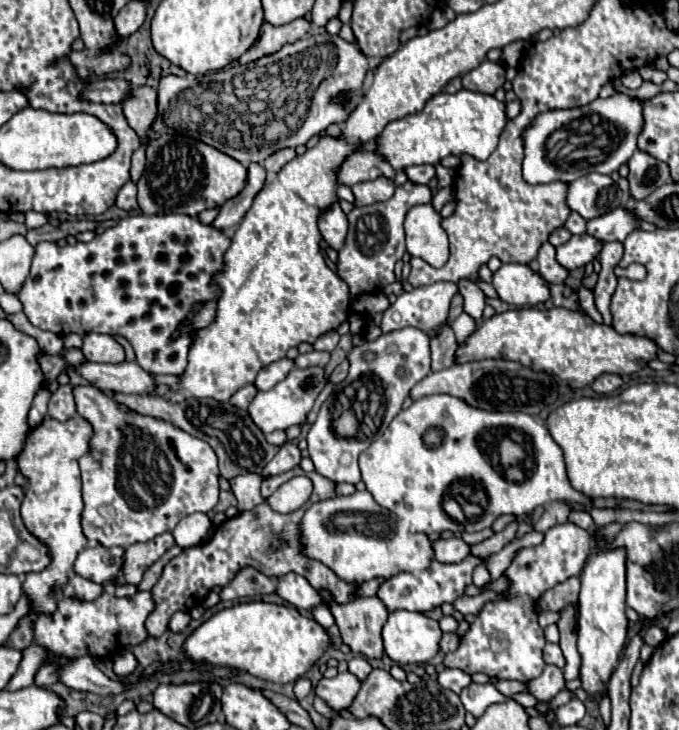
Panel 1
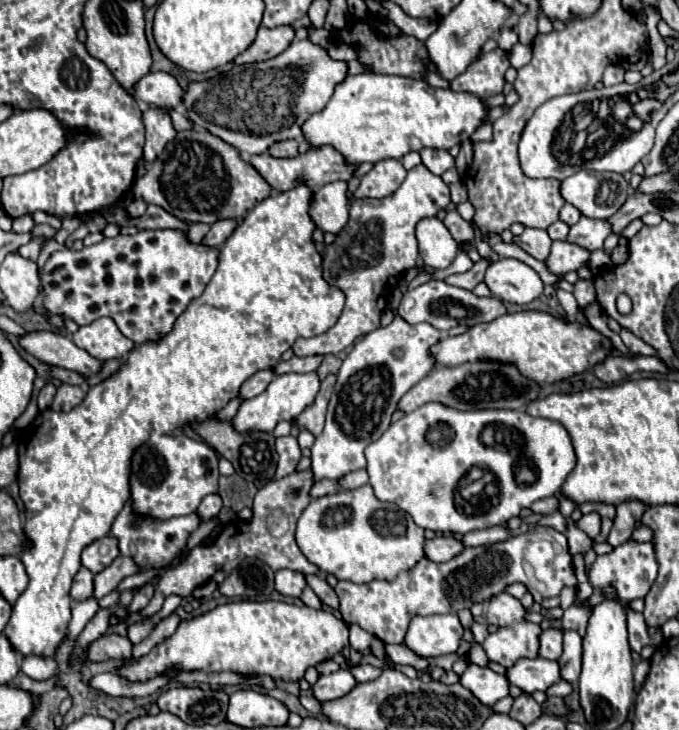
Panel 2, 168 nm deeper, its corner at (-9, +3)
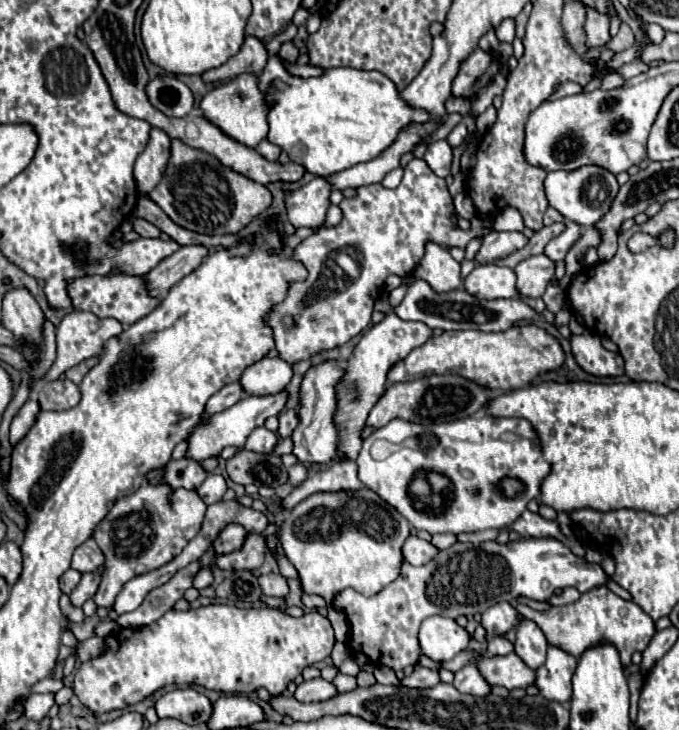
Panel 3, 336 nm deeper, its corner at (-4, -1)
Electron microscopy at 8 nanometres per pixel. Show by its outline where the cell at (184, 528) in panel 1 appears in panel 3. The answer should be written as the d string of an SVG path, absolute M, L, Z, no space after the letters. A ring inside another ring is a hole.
M208 475L206 483L202 483L202 487L198 487L198 495L202 497L202 501L206 505L218 503L222 499L222 495L226 493L226 481L222 475Z

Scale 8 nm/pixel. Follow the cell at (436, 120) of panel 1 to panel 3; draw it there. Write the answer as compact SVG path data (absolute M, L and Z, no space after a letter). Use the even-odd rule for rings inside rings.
M272 55L264 71L258 75L258 79L262 91L266 91L266 99L274 101L274 107L270 109L268 115L268 123L270 123L268 139L274 145L282 147L282 151L290 155L290 161L304 165L308 173L320 177L328 177L344 169L350 169L358 163L372 161L398 139L402 129L406 129L412 123L422 125L432 119L428 111L416 109L410 103L406 103L398 87L378 71L356 71L352 67L336 67L336 69L328 69L322 77L300 79L286 71L280 55Z

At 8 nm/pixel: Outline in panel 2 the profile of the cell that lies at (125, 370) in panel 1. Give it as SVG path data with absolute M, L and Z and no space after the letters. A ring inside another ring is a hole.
M27 331L19 337L19 345L33 357L77 371L81 375L95 375L101 369L101 361L79 349L69 337L55 331Z

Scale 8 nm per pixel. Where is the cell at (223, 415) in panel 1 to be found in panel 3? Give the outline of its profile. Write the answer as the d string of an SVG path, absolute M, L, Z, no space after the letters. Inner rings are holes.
M238 449L232 459L226 461L228 477L234 483L248 485L254 483L258 487L280 487L288 481L286 467L278 455L264 455L248 449Z

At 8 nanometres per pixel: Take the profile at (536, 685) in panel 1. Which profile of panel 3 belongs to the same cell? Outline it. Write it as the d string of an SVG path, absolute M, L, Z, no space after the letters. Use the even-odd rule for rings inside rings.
M462 651L454 659L440 663L440 667L450 671L458 671L468 663L474 663L482 671L484 679L490 685L502 685L508 691L526 689L536 683L536 671L526 667L526 663L522 663L522 659L518 659L516 653L510 653L506 657L490 657L488 659L482 653Z

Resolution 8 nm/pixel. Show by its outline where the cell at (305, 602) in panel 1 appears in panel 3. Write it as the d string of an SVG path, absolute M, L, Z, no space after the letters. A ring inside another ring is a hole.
M268 573L268 575L260 575L258 581L260 581L260 587L262 587L264 595L286 597L286 595L290 593L290 589L288 589L288 581L286 581L282 575Z

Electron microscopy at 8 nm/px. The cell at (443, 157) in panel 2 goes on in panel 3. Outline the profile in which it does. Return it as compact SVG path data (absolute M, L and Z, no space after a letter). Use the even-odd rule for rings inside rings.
M434 141L426 147L424 161L432 169L434 175L446 177L450 173L450 163L452 163L452 149L448 147L446 141Z

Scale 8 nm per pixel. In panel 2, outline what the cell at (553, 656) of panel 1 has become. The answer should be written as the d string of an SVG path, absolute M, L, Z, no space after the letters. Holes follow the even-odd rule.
M549 627L539 635L539 657L557 661L563 653L563 629Z

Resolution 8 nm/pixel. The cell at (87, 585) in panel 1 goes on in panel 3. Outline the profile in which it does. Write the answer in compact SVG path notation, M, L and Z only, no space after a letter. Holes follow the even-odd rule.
M68 569L64 575L62 575L62 579L60 579L60 589L62 589L62 593L66 593L66 595L70 595L72 593L72 589L80 583L80 573L78 571L74 571L74 569Z

